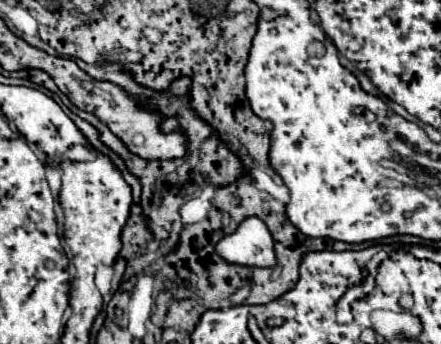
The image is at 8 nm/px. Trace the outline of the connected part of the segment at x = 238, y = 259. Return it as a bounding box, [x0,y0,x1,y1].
[215,217,275,267]

